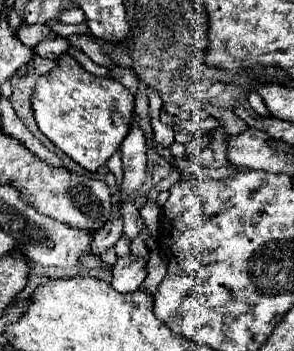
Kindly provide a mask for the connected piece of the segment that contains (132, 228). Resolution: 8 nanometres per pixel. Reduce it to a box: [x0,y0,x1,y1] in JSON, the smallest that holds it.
[122,202,144,242]

